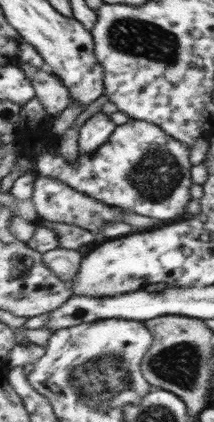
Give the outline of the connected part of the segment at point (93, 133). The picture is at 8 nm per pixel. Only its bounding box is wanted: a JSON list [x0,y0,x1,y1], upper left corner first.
[78,111,116,154]

